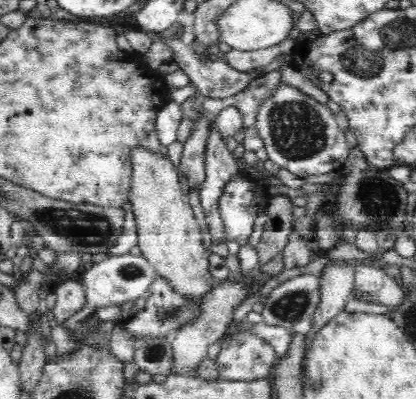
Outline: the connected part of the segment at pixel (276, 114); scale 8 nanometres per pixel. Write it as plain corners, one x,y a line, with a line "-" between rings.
280,81
271,98
258,110
253,127
258,137
263,140
270,161
304,179
310,175
340,172
345,166
351,149
346,144
346,135
340,130
334,115
326,104
320,104
310,95

